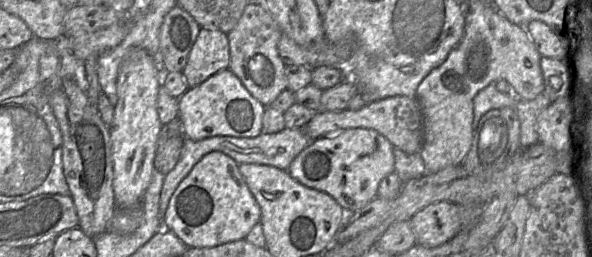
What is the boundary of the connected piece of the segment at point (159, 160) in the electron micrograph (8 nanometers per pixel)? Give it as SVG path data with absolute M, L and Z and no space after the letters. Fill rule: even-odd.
M180 120L162 125L157 139L154 168L165 176L175 167L185 140Z

